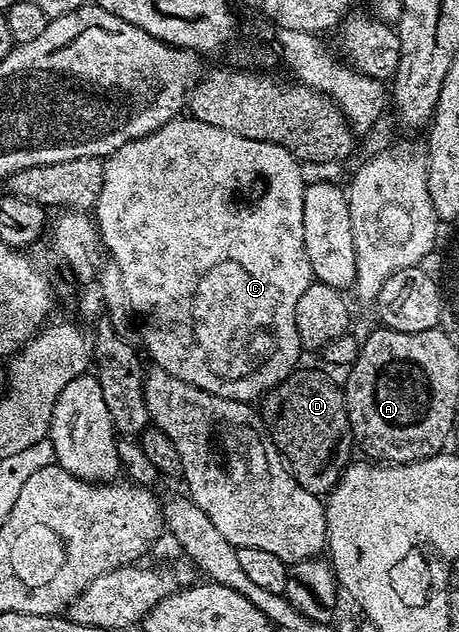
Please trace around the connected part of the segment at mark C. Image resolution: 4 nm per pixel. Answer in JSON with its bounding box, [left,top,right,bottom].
[92,116,315,402]

